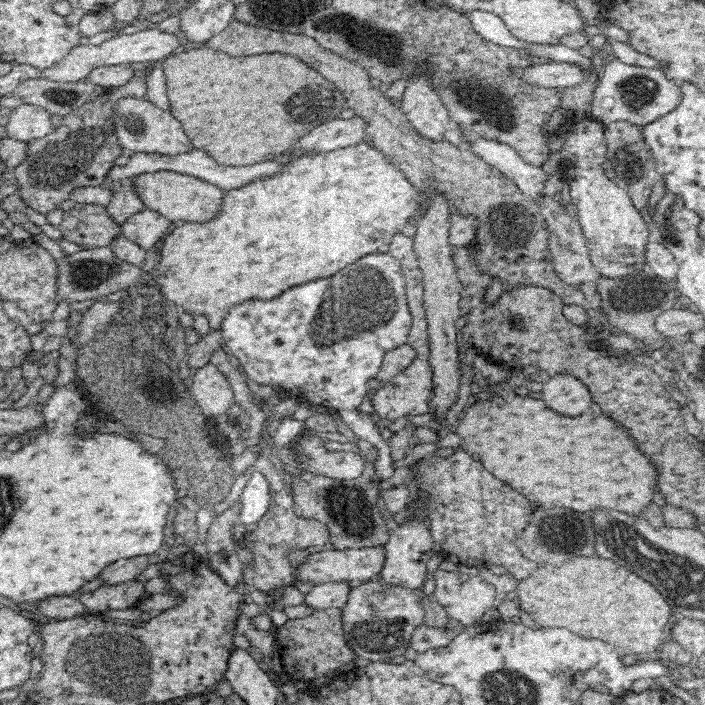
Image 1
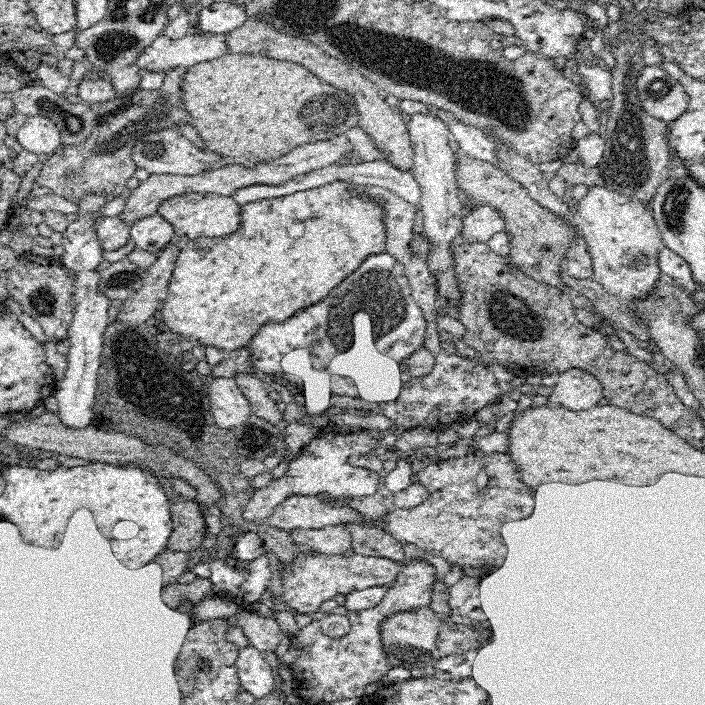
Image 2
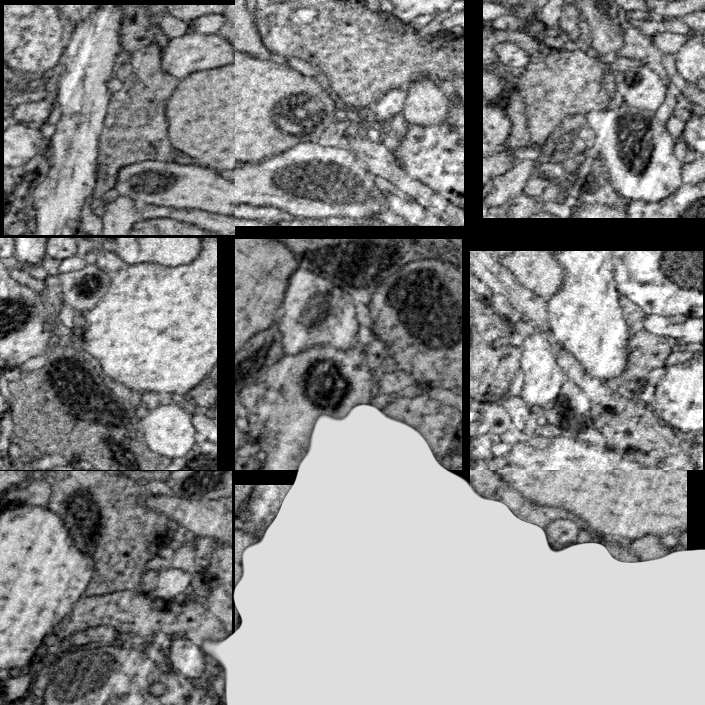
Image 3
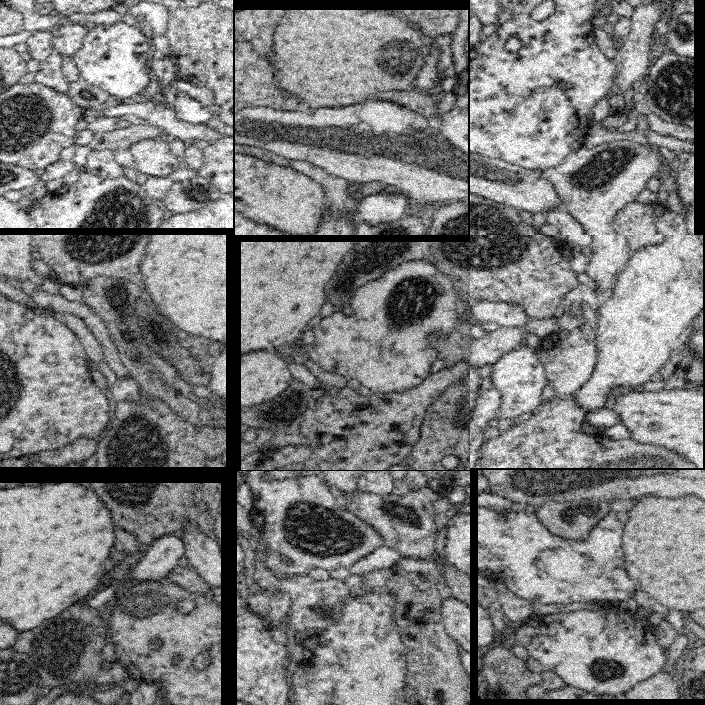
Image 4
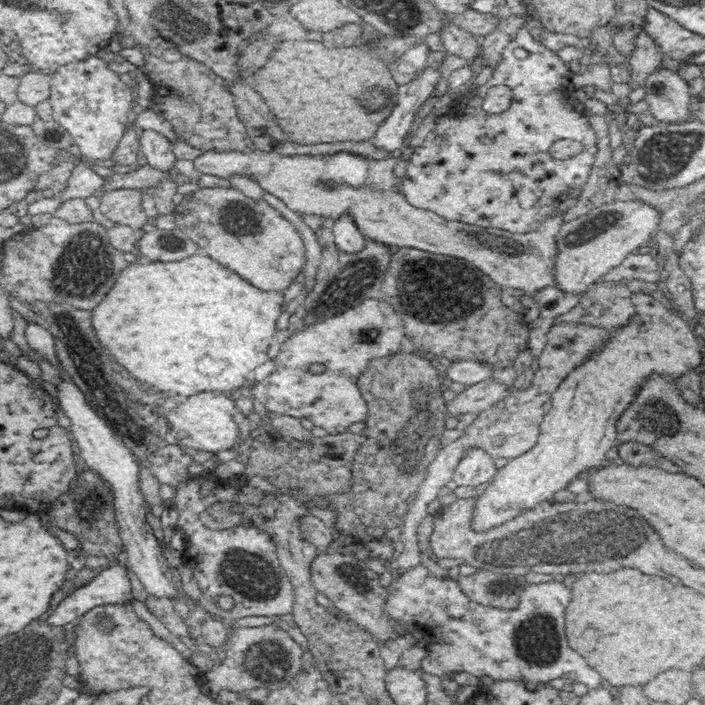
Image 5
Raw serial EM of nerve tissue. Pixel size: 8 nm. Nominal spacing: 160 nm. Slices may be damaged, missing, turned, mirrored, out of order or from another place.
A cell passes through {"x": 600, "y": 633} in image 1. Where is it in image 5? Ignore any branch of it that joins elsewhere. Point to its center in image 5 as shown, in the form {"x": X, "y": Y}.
{"x": 631, "y": 626}

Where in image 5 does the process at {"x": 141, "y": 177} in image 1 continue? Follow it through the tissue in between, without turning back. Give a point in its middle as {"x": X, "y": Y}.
{"x": 252, "y": 237}

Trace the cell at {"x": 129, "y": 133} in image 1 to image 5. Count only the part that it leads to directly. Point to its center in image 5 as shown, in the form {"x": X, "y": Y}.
{"x": 327, "y": 187}

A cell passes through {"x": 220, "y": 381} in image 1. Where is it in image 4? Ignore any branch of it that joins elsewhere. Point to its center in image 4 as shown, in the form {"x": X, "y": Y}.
{"x": 256, "y": 379}

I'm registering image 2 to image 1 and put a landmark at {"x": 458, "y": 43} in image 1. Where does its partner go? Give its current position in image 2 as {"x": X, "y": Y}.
{"x": 458, "y": 50}

